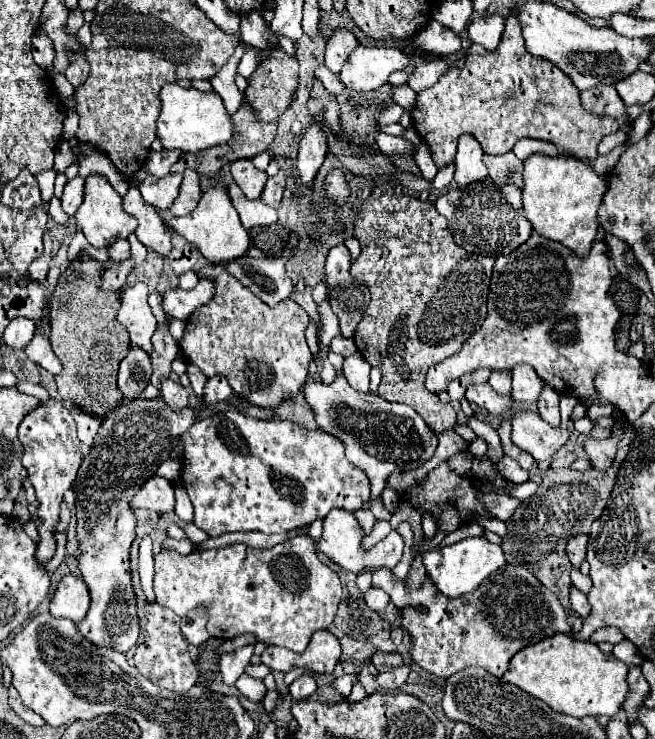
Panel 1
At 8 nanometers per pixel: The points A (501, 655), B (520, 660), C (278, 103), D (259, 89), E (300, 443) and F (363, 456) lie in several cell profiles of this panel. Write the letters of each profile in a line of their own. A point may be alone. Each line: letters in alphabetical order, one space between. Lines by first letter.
A
B
C D
E
F

